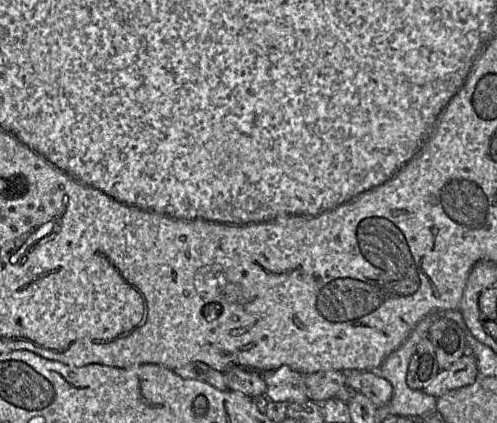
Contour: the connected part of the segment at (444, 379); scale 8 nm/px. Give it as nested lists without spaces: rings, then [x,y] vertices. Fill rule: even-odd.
[[[469,353],[448,368],[442,369],[423,391],[438,398],[450,390],[475,382],[478,377],[477,360],[472,353]]]

